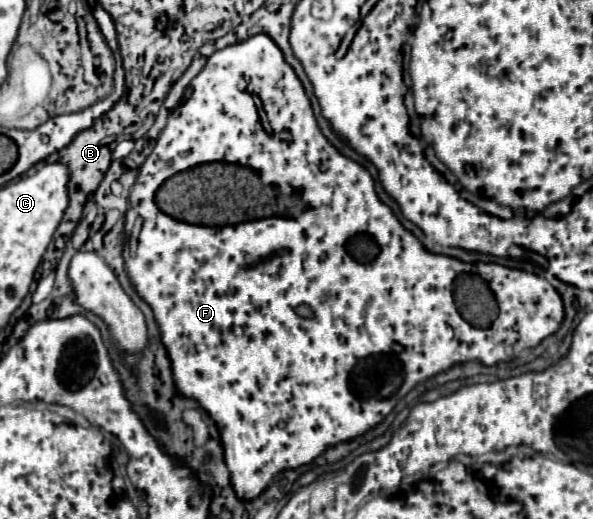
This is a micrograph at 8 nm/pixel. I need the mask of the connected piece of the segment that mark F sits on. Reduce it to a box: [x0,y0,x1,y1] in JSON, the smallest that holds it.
[123,33,565,499]

